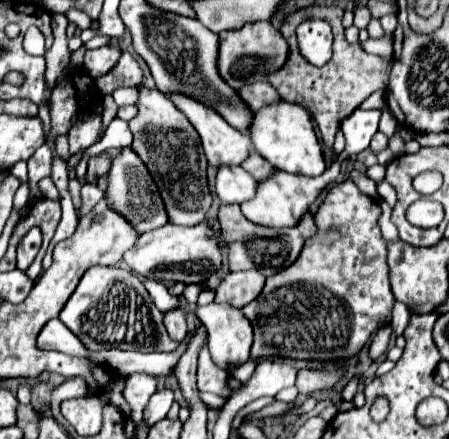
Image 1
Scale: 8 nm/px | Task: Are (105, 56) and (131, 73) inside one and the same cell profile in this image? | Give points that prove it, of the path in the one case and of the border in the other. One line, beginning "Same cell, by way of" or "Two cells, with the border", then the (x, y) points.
Two cells, with the border (95, 80), (97, 78), (103, 77), (105, 74), (110, 73), (110, 71), (120, 62), (122, 51)

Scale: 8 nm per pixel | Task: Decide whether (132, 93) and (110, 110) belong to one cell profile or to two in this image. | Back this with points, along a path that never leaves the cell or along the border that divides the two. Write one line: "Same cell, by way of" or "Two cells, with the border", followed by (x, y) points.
Two cells, with the border (112, 94), (112, 97), (114, 97), (114, 101), (116, 102), (116, 105), (118, 105), (119, 108)

